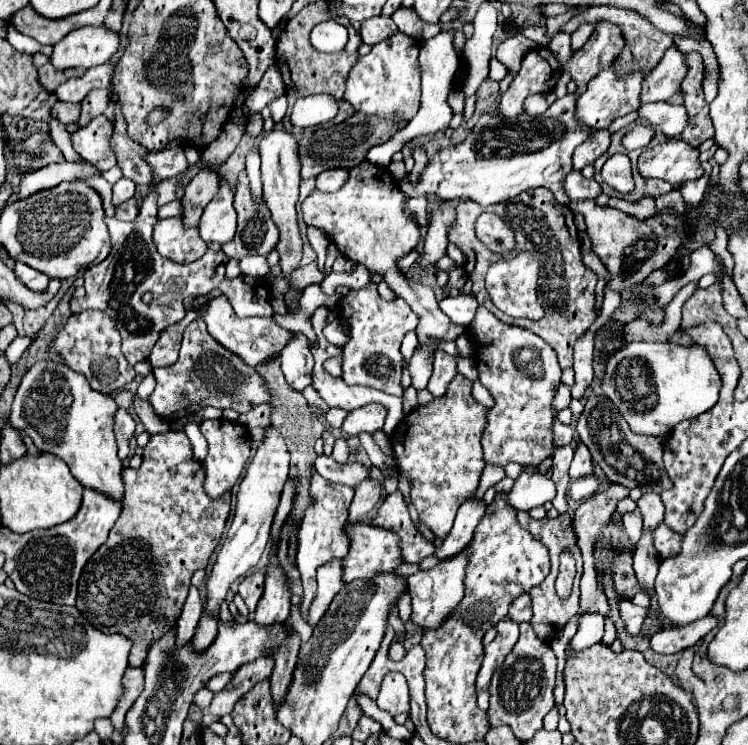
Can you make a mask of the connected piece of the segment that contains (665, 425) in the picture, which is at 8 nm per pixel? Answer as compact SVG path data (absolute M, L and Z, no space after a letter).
M630 343L626 349L618 349L606 361L600 389L618 407L622 417L628 421L632 433L638 435L662 435L672 431L684 419L694 419L700 413L714 407L722 387L722 377L710 357L698 343L694 345L672 345L672 343Z

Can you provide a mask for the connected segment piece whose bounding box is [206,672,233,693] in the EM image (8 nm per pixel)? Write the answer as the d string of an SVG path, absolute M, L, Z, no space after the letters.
M221 673L215 675L207 683L206 688L214 693L221 691L228 683L228 681L233 677L233 673Z

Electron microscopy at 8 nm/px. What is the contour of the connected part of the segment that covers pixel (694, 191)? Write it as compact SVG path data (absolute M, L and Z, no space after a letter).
M714 158L704 162L705 174L698 179L698 181L688 181L686 185L680 185L680 193L686 201L688 207L696 207L702 199L704 199L704 191L706 191L706 183L708 183L709 175L712 171L713 166L717 163Z

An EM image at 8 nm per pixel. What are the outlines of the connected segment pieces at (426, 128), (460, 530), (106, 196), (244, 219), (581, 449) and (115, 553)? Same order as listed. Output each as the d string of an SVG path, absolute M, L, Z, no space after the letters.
M441 31L435 37L423 42L419 52L419 66L421 73L421 98L420 107L414 118L404 127L404 131L398 131L392 139L388 139L386 143L378 145L378 147L372 147L366 155L368 161L372 161L374 165L380 165L380 167L388 167L390 165L390 159L396 151L402 149L402 145L418 135L436 135L436 133L444 133L448 127L450 127L450 121L453 118L453 111L448 105L448 93L450 93L450 81L458 69L458 55L456 55L456 49L452 45L452 31Z
M476 495L468 497L458 509L452 531L444 539L442 547L436 549L436 557L438 559L448 559L448 557L456 555L456 553L460 553L472 541L474 529L476 529L478 521L482 519L484 511L486 511L486 501L484 499L478 499Z
M104 177L86 179L86 183L88 183L88 185L92 185L92 187L102 195L105 214L109 217L114 217L116 208L112 205L112 185L110 185Z
M242 173L238 179L234 207L238 211L238 233L230 243L222 245L222 251L230 259L242 259L246 255L268 255L278 243L278 227L272 223L264 201L254 205L246 173Z
M580 443L576 447L576 453L574 453L574 459L570 465L570 477L580 479L580 477L588 477L588 475L594 475L594 465L592 465L590 451L586 449L586 445Z
M168 431L152 435L144 447L144 461L138 469L124 469L124 507L112 527L108 541L90 557L86 563L80 581L78 581L78 599L76 607L80 613L102 633L122 633L132 637L130 667L138 667L146 659L146 647L154 637L166 633L166 625L172 625L186 601L190 577L196 569L204 569L212 551L216 549L228 513L230 513L230 493L224 493L222 499L212 501L204 487L204 467L192 459L190 441L182 431Z

